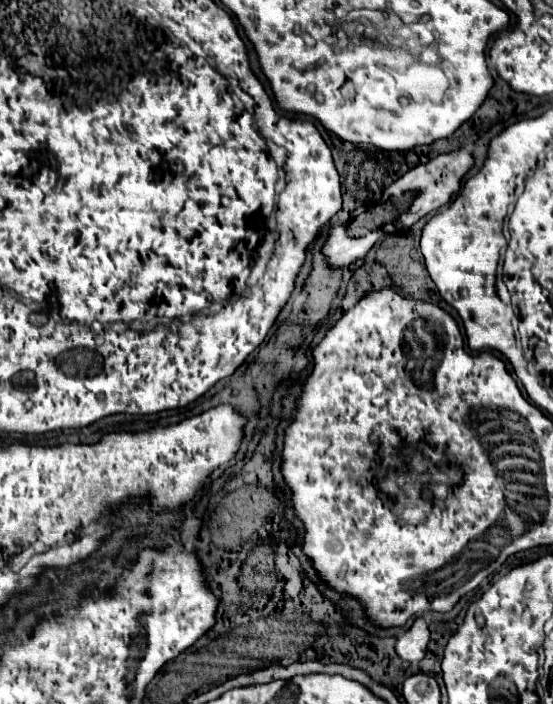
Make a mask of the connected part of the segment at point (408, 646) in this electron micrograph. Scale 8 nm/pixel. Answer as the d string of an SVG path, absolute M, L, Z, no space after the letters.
M418 618L412 628L402 636L398 638L396 642L396 654L406 660L406 662L420 662L426 654L426 644L430 640L430 632L428 632L428 626L422 618Z

